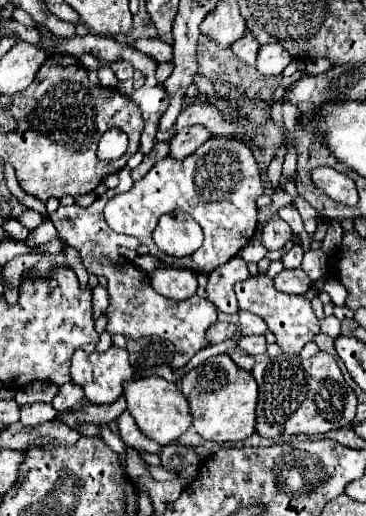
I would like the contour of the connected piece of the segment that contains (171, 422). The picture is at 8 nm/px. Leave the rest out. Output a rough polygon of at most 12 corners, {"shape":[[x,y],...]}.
{"shape":[[164,378],[130,380],[128,410],[162,446],[192,424],[184,394]]}

